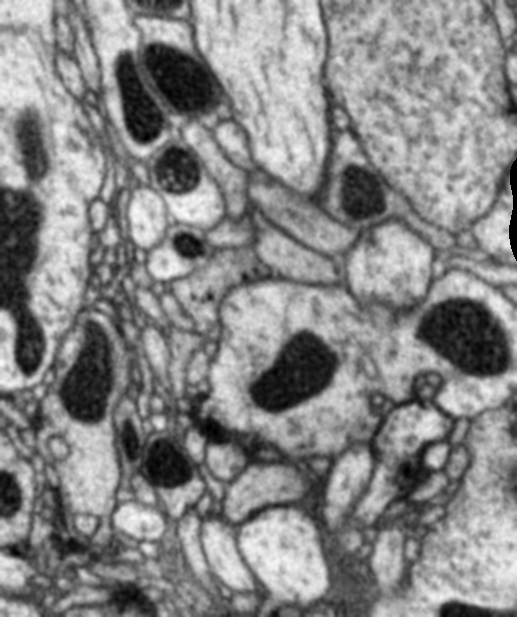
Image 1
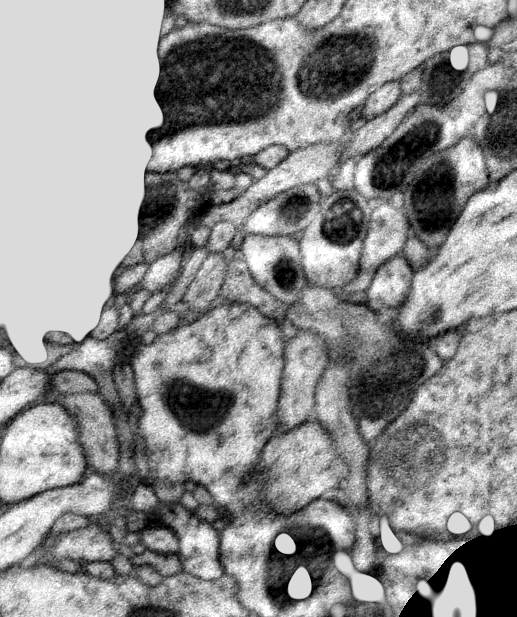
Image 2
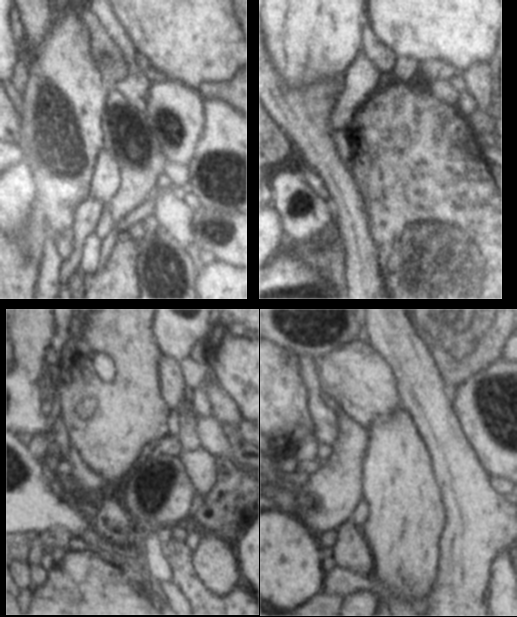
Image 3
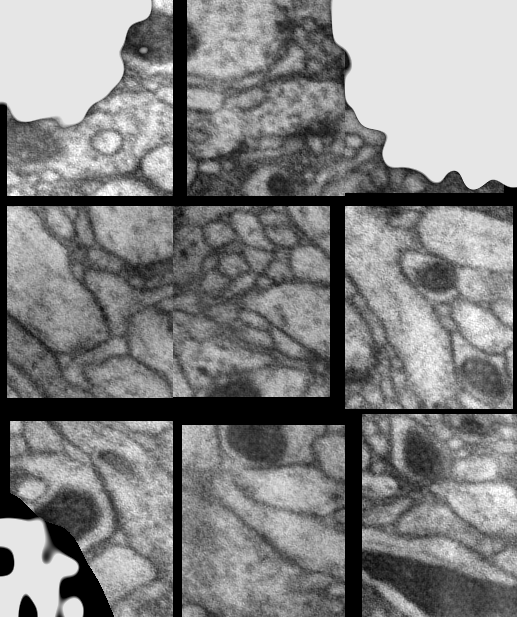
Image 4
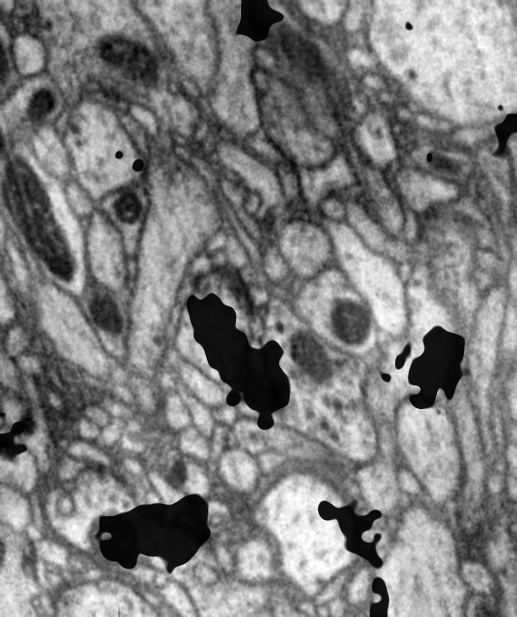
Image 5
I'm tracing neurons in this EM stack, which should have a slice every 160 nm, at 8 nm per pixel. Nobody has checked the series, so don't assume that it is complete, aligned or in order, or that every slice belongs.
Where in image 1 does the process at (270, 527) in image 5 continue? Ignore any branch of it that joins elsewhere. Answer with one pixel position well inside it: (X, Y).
(283, 546)

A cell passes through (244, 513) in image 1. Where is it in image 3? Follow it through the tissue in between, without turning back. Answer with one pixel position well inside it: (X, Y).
(330, 496)

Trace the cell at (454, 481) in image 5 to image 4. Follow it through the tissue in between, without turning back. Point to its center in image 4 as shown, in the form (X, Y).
(136, 386)

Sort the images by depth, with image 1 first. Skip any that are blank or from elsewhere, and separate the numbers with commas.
1, 2, 3, 4, 5

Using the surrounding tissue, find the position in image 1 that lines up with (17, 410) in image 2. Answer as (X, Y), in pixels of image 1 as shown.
(241, 546)

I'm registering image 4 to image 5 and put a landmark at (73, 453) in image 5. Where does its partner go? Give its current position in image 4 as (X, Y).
(345, 133)

